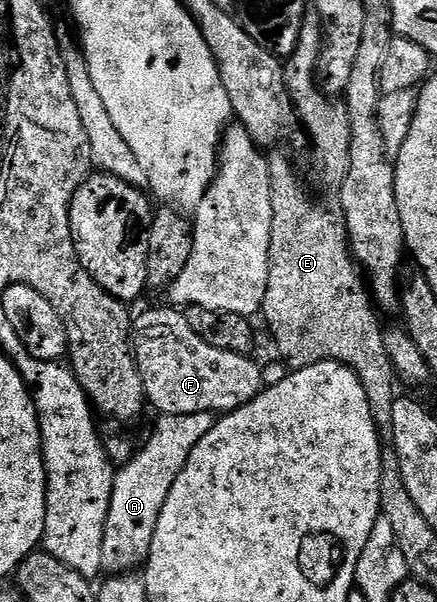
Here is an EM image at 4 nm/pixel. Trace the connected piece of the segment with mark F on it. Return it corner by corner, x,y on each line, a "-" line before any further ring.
175,307
152,308
139,317
132,325
132,347
136,358
136,368
144,383
144,394
149,405
157,408
157,413
166,415
198,414
211,412
227,414
235,408
246,406
265,387
266,380
260,377
260,368
248,354
227,352
210,346
190,326
188,316

